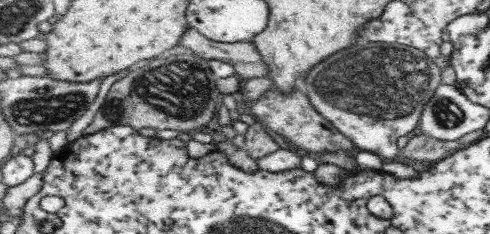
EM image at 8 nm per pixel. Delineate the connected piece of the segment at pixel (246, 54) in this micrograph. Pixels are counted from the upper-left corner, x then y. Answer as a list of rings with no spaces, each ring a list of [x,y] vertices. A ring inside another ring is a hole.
[[[188,29],[182,38],[181,46],[193,53],[201,55],[207,60],[220,60],[232,64],[235,70],[244,79],[251,77],[267,77],[270,73],[268,64],[263,55],[252,42],[218,43],[208,39],[197,29]]]

